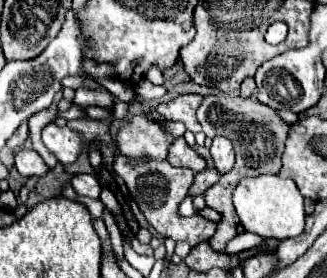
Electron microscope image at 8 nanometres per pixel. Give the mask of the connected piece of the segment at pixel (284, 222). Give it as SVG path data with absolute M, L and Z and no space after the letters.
M246 176L242 178L232 194L236 214L246 232L254 232L262 238L294 238L304 232L304 198L298 192L294 180L280 176Z

